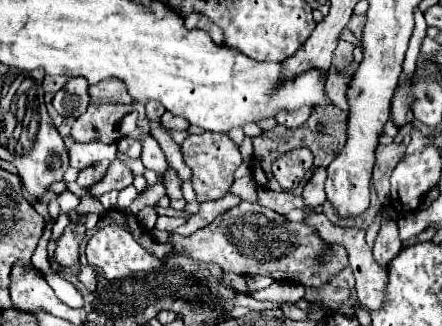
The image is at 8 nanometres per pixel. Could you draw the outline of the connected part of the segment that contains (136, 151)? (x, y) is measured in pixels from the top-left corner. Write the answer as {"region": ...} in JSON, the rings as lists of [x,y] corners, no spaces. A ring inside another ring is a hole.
{"region":[[[123,137],[123,141],[119,141],[117,147],[119,147],[119,151],[123,151],[129,157],[139,157],[141,155],[141,143],[137,139]]]}

